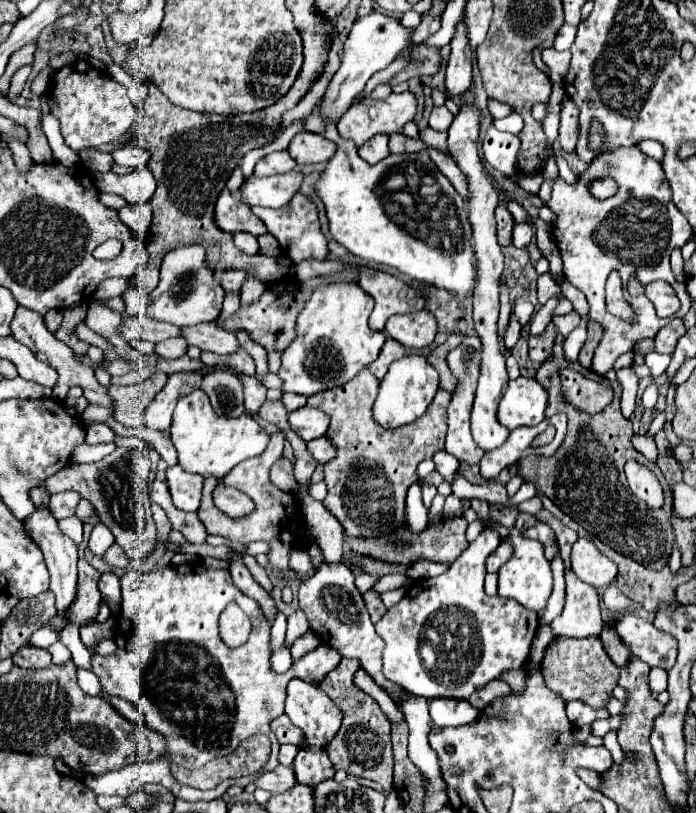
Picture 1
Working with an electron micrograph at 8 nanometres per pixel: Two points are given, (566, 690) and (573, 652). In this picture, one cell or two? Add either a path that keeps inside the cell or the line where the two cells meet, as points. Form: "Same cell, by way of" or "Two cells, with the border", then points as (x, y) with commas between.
Same cell, by way of (572, 671)

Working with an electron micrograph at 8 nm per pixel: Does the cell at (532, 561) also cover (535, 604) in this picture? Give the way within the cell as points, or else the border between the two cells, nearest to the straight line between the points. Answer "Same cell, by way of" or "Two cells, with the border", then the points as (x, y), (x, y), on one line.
Same cell, by way of (533, 583)

